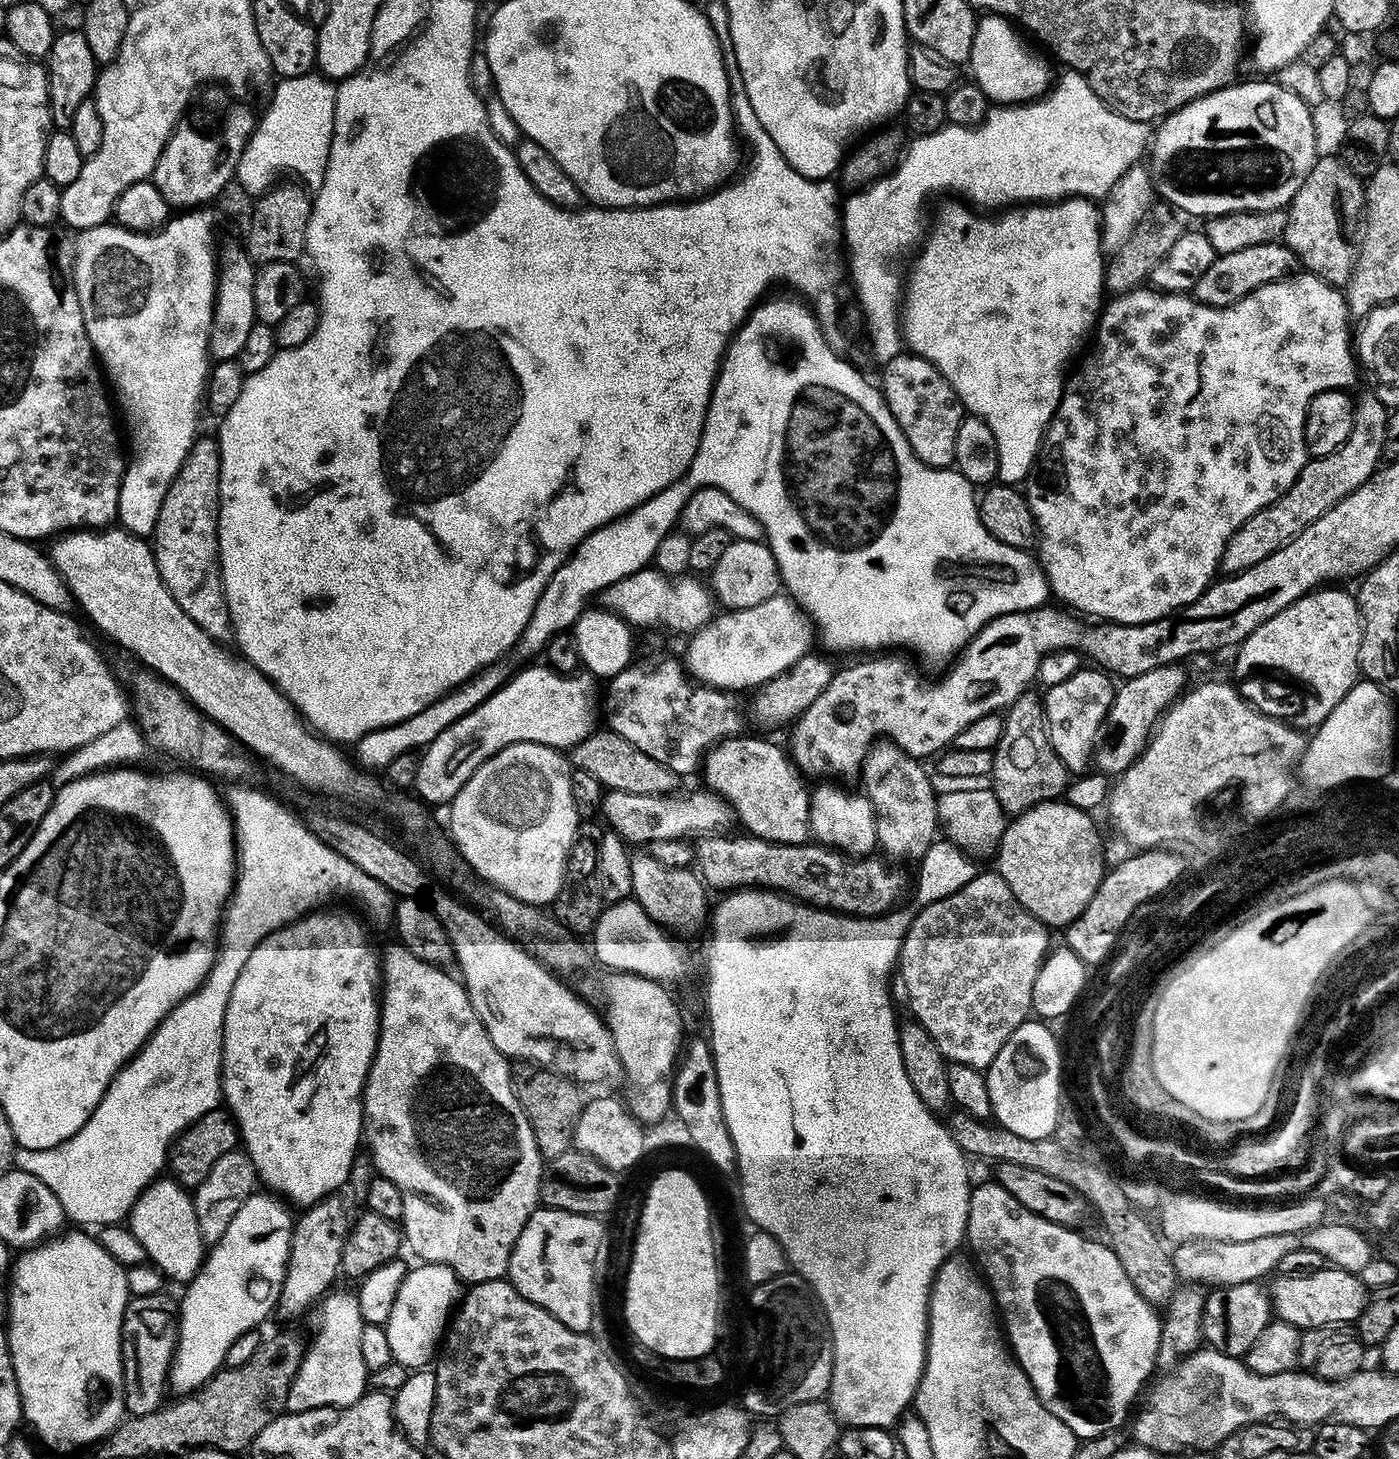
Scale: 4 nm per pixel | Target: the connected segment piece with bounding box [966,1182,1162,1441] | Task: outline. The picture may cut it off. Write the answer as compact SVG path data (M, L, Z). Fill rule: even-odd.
M995 1182L989 1184L976 1184L972 1190L970 1206L968 1207L968 1230L966 1233L967 1247L972 1247L971 1255L975 1263L982 1269L986 1277L986 1283L994 1297L995 1307L1002 1317L1002 1328L1006 1333L1010 1351L1019 1364L1022 1371L1028 1375L1028 1381L1037 1396L1044 1401L1044 1405L1051 1410L1081 1441L1092 1440L1095 1436L1101 1436L1107 1432L1117 1431L1120 1424L1128 1416L1140 1387L1148 1380L1148 1375L1156 1368L1156 1355L1160 1345L1161 1317L1154 1311L1151 1304L1144 1300L1142 1294L1131 1284L1130 1278L1122 1268L1121 1262L1115 1256L1107 1243L1099 1244L1096 1240L1083 1240L1079 1231L1064 1228L1061 1224L1050 1222L1022 1206L1010 1195L1005 1188Z

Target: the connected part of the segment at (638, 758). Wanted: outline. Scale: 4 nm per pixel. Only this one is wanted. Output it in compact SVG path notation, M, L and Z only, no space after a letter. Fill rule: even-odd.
M595 730L584 741L578 742L570 749L570 764L575 770L586 770L586 774L598 778L608 790L622 790L626 794L658 794L666 796L677 791L682 784L676 772L660 762L654 762L650 754L642 754L638 746L630 746L626 738L610 730Z

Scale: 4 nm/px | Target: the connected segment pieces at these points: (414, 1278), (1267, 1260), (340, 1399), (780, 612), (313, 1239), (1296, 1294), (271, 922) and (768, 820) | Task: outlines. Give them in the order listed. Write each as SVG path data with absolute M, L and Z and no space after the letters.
M427 1262L419 1266L421 1268L413 1267L401 1279L400 1289L394 1298L394 1310L390 1310L386 1325L392 1359L397 1365L400 1363L404 1370L419 1370L433 1363L462 1296L462 1281L454 1269Z
M1295 1234L1272 1235L1254 1238L1246 1242L1197 1241L1177 1245L1172 1257L1177 1277L1186 1284L1197 1284L1208 1288L1228 1287L1257 1283L1279 1267L1283 1255L1292 1253L1302 1246L1301 1237Z
M329 1291L319 1301L316 1328L320 1333L307 1349L300 1372L288 1391L287 1411L305 1412L311 1408L345 1408L365 1395L364 1383L370 1379L362 1362L362 1330L364 1319L358 1310L355 1291Z
M777 594L756 606L715 615L689 637L682 663L697 683L720 691L752 690L792 668L814 644L814 628L794 600Z
M334 1194L324 1197L318 1203L309 1205L303 1211L305 1213L301 1217L298 1216L293 1223L291 1252L288 1255L287 1270L276 1307L277 1313L280 1312L286 1318L296 1318L311 1305L313 1307L331 1289L330 1284L339 1275L341 1252L350 1227L350 1215L348 1216L340 1198Z
M1325 1266L1322 1270L1311 1272L1305 1276L1277 1275L1277 1280L1270 1284L1270 1299L1272 1311L1279 1319L1292 1324L1295 1328L1305 1330L1309 1328L1325 1328L1330 1324L1351 1325L1362 1314L1364 1304L1369 1298L1363 1282L1355 1272L1347 1272L1335 1266Z
M236 782L231 785L228 796L226 792L226 807L231 815L234 825L234 839L236 842L236 851L238 853L238 871L234 881L231 897L222 913L222 931L218 936L219 948L216 953L216 961L212 964L212 969L208 971L208 978L174 1011L169 1012L168 1016L161 1022L158 1027L149 1036L148 1041L142 1045L139 1052L125 1063L124 1067L112 1077L108 1088L104 1092L104 1096L98 1102L98 1106L94 1110L94 1114L90 1114L90 1118L82 1126L82 1130L78 1130L66 1142L62 1142L53 1148L46 1150L30 1150L29 1148L17 1147L15 1167L21 1168L26 1174L34 1174L34 1178L42 1178L42 1182L46 1182L46 1186L50 1186L50 1190L54 1190L54 1198L58 1198L58 1202L62 1202L62 1210L65 1217L69 1221L77 1220L77 1225L88 1226L84 1224L116 1224L127 1221L128 1213L131 1212L134 1202L148 1189L148 1185L157 1179L165 1171L166 1161L168 1158L168 1149L172 1147L173 1140L185 1132L192 1123L198 1118L202 1118L202 1114L206 1114L210 1110L221 1107L222 1089L220 1086L220 1063L222 1062L222 1042L224 1041L224 1019L226 1018L226 1002L230 1002L230 990L234 990L234 982L238 982L238 974L242 974L242 966L246 966L246 958L250 958L250 954L254 950L254 946L258 946L272 932L277 932L279 928L285 928L287 924L293 923L302 916L307 916L309 912L317 907L319 900L328 900L331 896L349 896L352 900L357 900L362 907L368 911L368 916L372 920L388 920L391 921L394 916L394 897L388 891L386 886L382 886L378 882L374 882L374 878L370 878L370 874L366 874L366 870L362 870L358 866L354 866L354 862L350 862L350 858L346 858L342 854L338 854L338 850L334 850L324 840L320 840L312 833L312 829L308 827L303 819L299 820L290 809L284 804L279 804L272 796L267 796L264 792L259 792L256 788L250 787L247 783Z
M741 734L738 736L729 736L727 740L720 741L712 748L709 748L707 752L704 753L704 758L702 761L702 773L704 772L704 780L709 789L715 792L716 795L721 796L724 801L732 807L735 819L740 820L745 824L747 831L751 835L756 836L759 840L770 840L773 844L807 844L810 840L810 833L812 827L810 826L810 788L809 785L804 785L806 783L805 777L802 775L799 768L792 763L789 753L784 752L775 744L772 740L759 740L756 736L747 736L747 734Z

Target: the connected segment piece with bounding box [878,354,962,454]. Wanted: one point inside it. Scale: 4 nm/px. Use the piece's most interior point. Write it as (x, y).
(906, 378)

